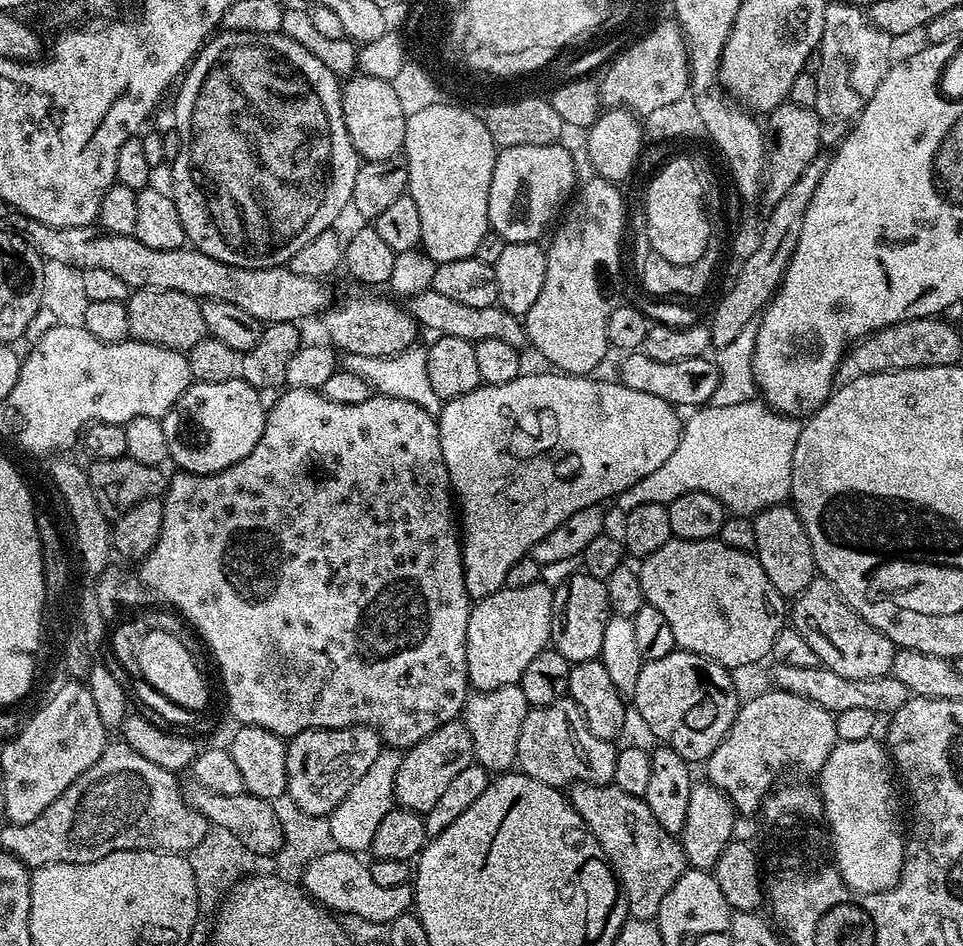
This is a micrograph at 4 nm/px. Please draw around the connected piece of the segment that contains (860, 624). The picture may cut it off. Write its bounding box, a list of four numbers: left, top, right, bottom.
[790,579,897,678]

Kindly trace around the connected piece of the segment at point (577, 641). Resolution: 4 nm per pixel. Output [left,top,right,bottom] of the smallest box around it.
[551,571,610,665]

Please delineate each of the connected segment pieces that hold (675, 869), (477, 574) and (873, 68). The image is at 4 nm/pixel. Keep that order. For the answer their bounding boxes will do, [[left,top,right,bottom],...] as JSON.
[[570,783,688,921],[438,370,682,598],[816,2,893,121]]

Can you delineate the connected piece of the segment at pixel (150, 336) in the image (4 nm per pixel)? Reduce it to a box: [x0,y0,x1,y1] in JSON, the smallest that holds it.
[127,288,208,354]

